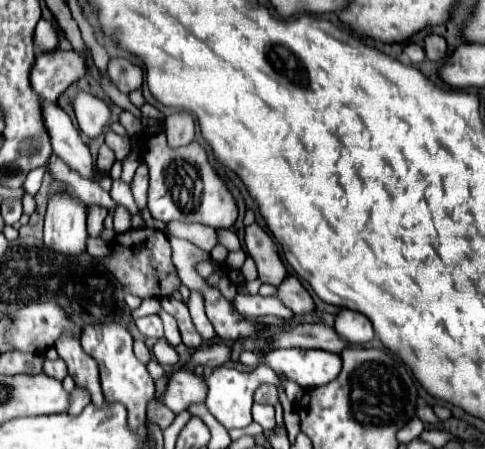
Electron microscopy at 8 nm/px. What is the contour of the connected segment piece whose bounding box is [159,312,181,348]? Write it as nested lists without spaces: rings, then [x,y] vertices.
[[[159,312],[159,316],[161,316],[163,326],[165,326],[165,338],[167,338],[167,342],[169,342],[173,348],[179,346],[179,344],[181,344],[181,334],[179,334],[179,328],[175,326],[175,318],[171,318],[171,316],[165,314],[165,312]]]

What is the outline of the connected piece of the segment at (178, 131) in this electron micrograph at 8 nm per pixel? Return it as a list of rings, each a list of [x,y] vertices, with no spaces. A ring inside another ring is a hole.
[[[175,112],[165,118],[169,146],[185,146],[195,138],[195,122],[189,112]]]

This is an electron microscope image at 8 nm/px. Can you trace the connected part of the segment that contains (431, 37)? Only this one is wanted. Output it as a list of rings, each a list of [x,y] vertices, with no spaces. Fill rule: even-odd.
[[[427,34],[425,36],[425,54],[433,62],[441,62],[447,56],[447,44],[445,38],[439,34]]]

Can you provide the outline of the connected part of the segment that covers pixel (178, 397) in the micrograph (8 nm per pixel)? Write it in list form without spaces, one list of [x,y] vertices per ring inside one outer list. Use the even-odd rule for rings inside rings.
[[[175,370],[171,372],[171,378],[169,378],[169,384],[161,402],[169,410],[179,414],[187,410],[191,404],[205,402],[205,396],[207,396],[207,384],[203,378],[199,378],[193,372]]]

